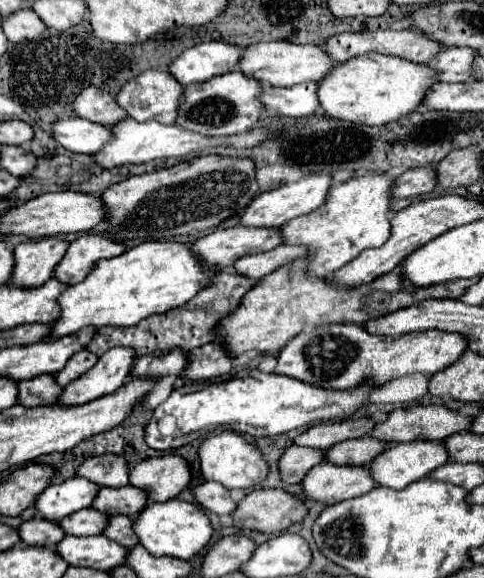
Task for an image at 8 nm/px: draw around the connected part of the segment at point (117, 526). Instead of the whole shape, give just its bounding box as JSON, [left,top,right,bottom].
[105,516,139,548]

